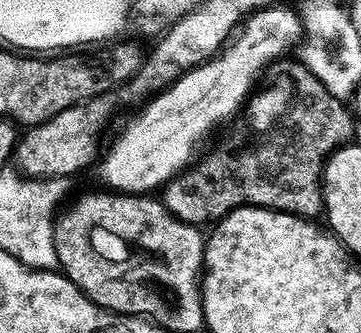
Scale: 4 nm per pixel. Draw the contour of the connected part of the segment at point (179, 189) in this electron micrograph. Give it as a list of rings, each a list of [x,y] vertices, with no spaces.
[[[280,58],[268,66],[261,79],[264,87],[260,86],[242,108],[243,124],[239,131],[243,139],[235,139],[225,144],[223,151],[207,155],[199,164],[188,166],[162,188],[161,202],[170,215],[176,215],[182,223],[211,225],[239,207],[267,207],[270,211],[304,217],[315,217],[323,211],[323,166],[335,151],[329,149],[327,152],[329,89],[309,73],[304,63],[287,58]]]

